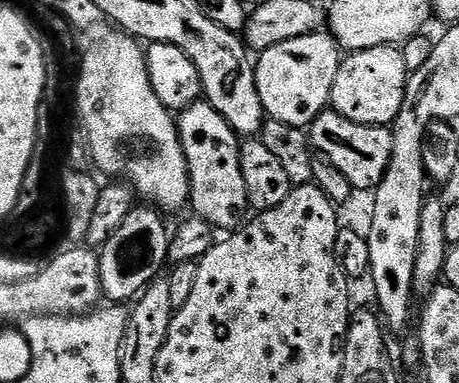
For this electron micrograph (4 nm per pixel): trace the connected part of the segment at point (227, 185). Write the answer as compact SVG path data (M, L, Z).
M204 101L195 102L180 112L177 132L189 166L189 203L195 215L205 219L214 229L236 228L242 222L241 214L250 210L241 168L242 140L219 112Z

